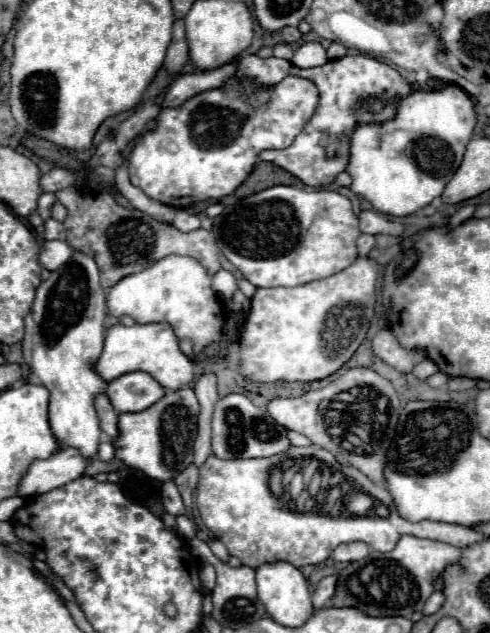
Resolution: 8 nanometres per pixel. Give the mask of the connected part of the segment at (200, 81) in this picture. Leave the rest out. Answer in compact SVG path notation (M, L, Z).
M225 64L213 72L193 72L177 76L165 94L163 106L181 106L201 92L221 88L229 78L235 76L235 70L235 64Z

